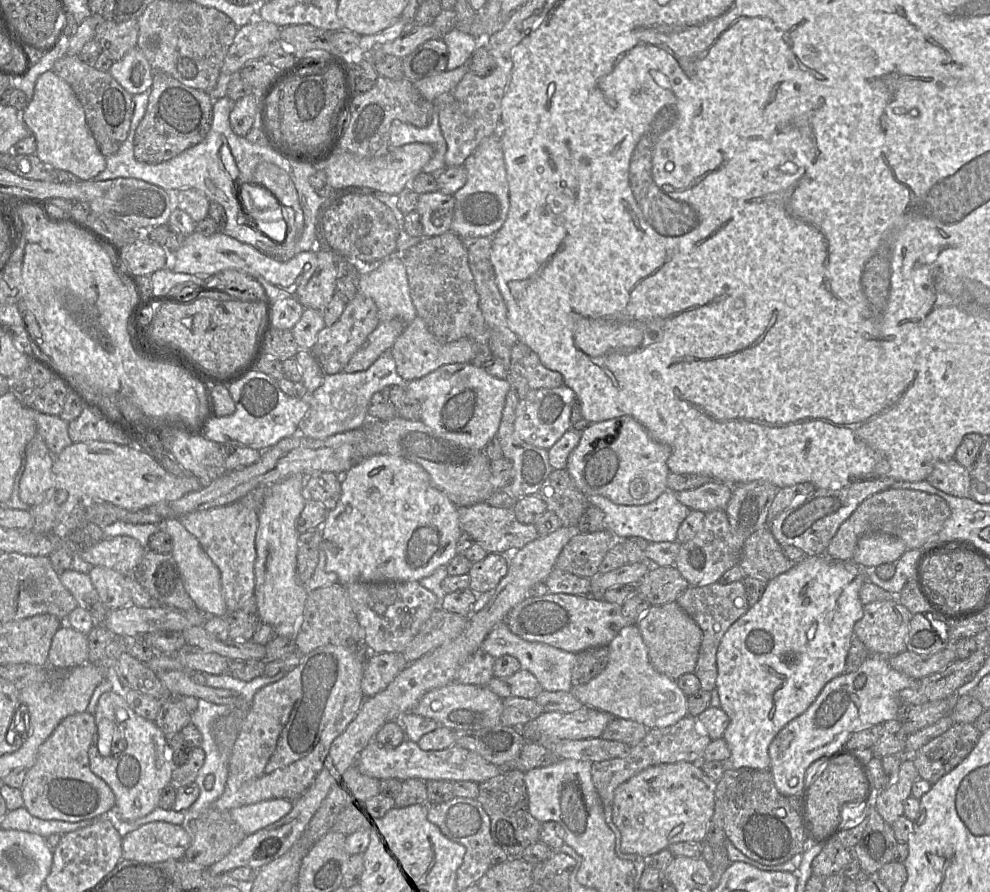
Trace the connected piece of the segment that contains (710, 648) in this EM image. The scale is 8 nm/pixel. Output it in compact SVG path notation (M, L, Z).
M742 581L728 584L716 582L707 586L690 586L676 600L677 604L698 624L702 630L702 641L694 674L701 688L711 692L716 687L716 653L719 644L729 627L743 616L750 605Z

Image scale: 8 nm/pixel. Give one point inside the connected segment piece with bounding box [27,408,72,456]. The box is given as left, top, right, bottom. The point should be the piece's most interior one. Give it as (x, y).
(54, 431)

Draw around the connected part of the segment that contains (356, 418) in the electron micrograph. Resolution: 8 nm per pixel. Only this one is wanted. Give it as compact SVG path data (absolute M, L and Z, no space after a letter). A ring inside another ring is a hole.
M390 350L384 352L367 370L354 373L340 372L325 375L323 384L310 394L309 409L298 424L298 431L305 437L325 439L332 435L361 428L368 420L368 407L372 396L385 387L398 385L406 387L404 380L396 370L396 363Z

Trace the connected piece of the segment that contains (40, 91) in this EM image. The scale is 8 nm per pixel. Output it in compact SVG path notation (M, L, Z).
M54 71L42 73L31 101L22 111L22 120L36 140L36 155L47 166L68 171L81 181L93 180L106 168L101 153L86 120L84 109L70 85Z

